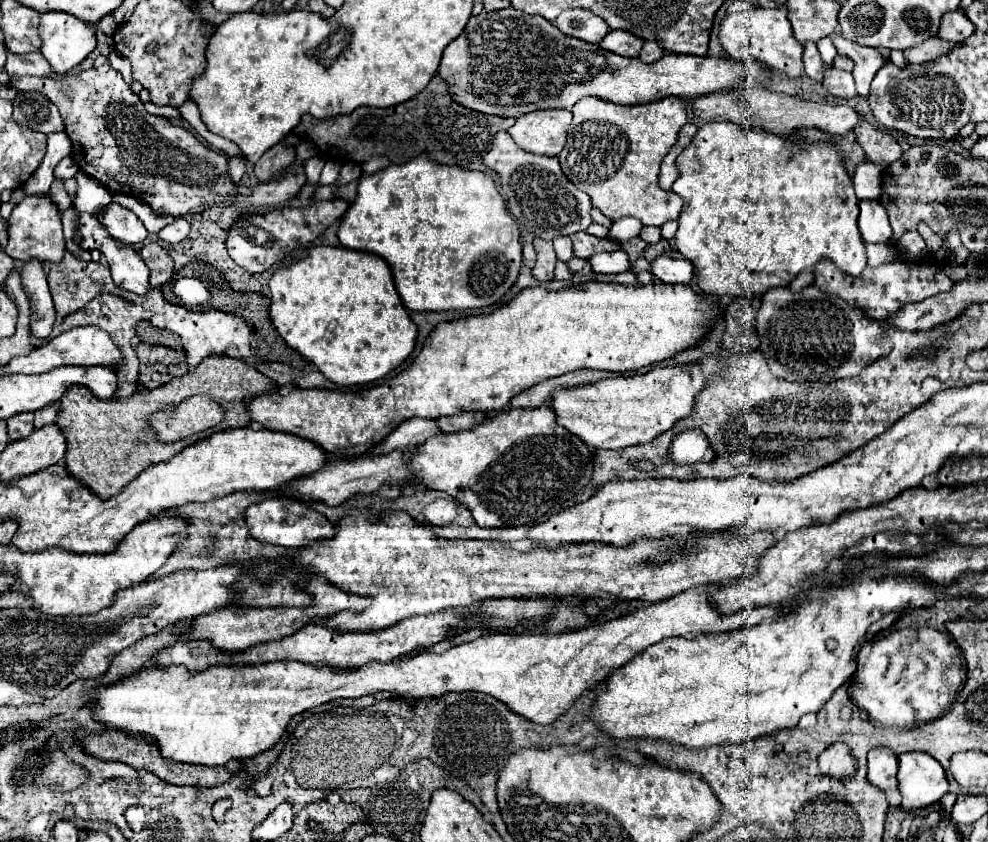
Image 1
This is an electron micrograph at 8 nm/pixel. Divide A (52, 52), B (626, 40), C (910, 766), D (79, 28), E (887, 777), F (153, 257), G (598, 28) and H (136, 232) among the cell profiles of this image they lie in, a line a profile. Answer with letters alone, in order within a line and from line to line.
A D
B
C
E
F
G
H

